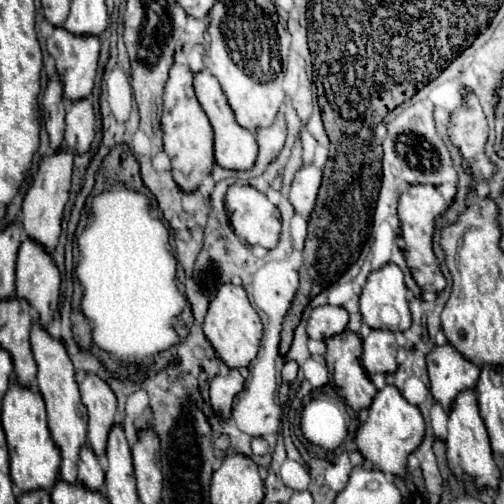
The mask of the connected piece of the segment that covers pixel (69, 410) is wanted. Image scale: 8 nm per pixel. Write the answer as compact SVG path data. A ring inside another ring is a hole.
M36 318L32 324L32 352L34 360L38 364L38 376L36 384L38 390L46 402L46 412L48 412L48 428L52 434L52 440L62 452L62 468L60 468L60 478L66 482L76 482L76 462L78 462L78 452L80 446L86 444L86 424L88 424L88 414L84 404L80 402L80 392L78 384L74 378L74 366L72 360L66 354L64 344L58 338L52 338L48 330L40 324Z

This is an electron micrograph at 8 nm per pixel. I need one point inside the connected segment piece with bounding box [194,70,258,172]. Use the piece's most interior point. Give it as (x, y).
(235, 148)

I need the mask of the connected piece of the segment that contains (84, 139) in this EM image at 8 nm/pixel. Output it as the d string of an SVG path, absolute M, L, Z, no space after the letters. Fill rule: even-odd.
M88 98L72 100L66 110L64 142L72 152L86 152L94 140L94 110Z

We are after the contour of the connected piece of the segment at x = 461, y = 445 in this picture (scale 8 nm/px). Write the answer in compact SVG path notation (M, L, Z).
M462 390L450 412L448 412L448 438L446 438L446 456L448 456L448 464L452 468L452 472L456 476L460 476L462 472L470 474L476 478L478 486L490 486L496 488L498 480L500 480L500 468L494 462L494 454L492 454L492 446L490 446L490 436L486 432L486 426L482 422L480 410L478 410L478 400L476 400L476 392L474 390Z

